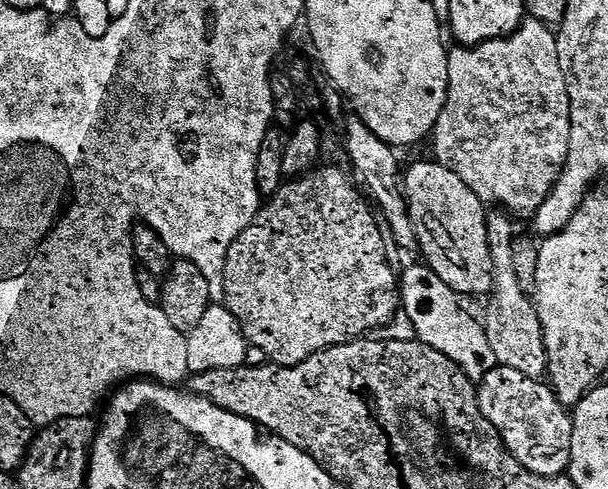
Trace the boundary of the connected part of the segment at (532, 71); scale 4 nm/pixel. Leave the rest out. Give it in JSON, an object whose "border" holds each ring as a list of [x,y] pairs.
{"border":[[[526,18],[509,36],[472,46],[453,46],[448,54],[447,102],[431,133],[436,163],[459,174],[486,206],[502,204],[502,209],[513,214],[536,212],[560,178],[571,146],[571,102],[565,75],[559,66],[554,29]]]}

